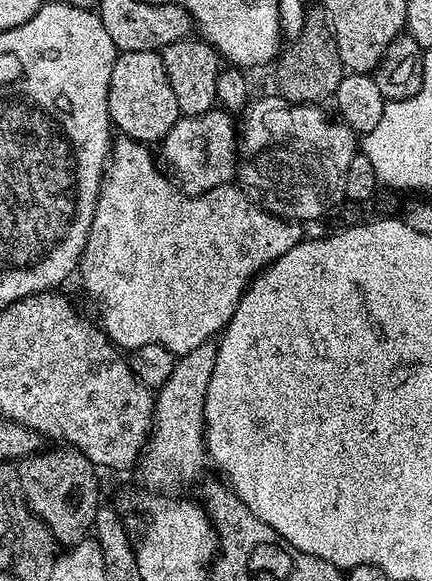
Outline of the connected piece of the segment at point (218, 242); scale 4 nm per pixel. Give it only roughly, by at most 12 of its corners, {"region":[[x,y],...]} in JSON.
{"region":[[119,135],[77,275],[122,350],[225,329],[303,225]]}

